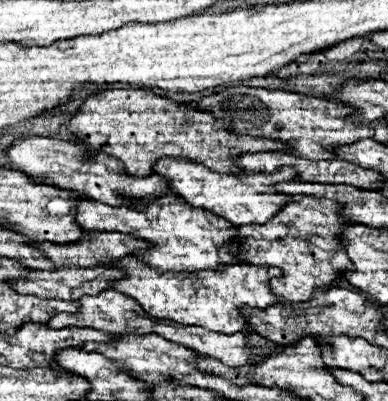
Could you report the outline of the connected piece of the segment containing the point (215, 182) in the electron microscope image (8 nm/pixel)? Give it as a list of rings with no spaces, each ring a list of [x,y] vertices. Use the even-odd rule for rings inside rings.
[[[163,158],[155,164],[155,172],[165,176],[171,184],[171,192],[183,196],[191,206],[205,208],[225,220],[229,220],[235,226],[245,224],[265,224],[269,218],[273,218],[287,202],[291,202],[291,196],[277,192],[275,184],[289,182],[297,178],[295,168],[281,168],[273,174],[219,174],[209,170],[203,164],[189,162],[189,160],[175,160],[175,158]]]

